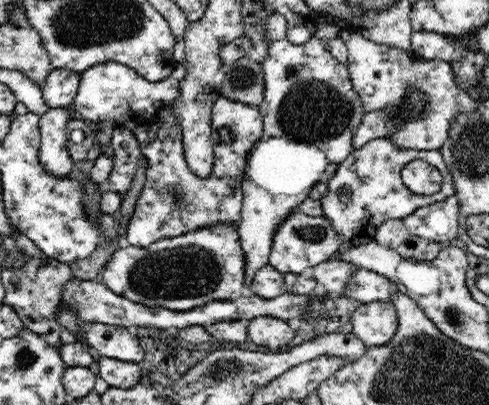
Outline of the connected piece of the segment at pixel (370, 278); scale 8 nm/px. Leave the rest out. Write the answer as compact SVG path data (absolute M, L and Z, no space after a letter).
M359 269L350 279L345 296L362 303L390 303L398 289L389 278L371 270Z

